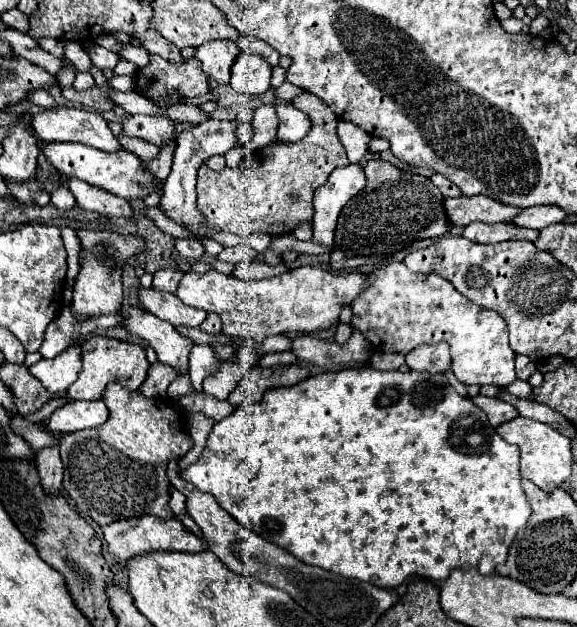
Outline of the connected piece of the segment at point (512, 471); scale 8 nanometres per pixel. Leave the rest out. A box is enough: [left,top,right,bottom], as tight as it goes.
[181,368,531,588]

